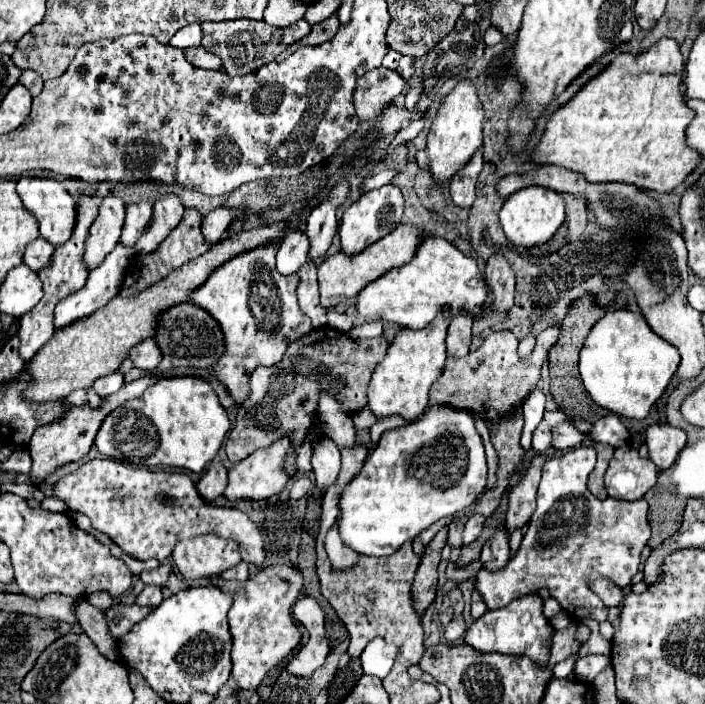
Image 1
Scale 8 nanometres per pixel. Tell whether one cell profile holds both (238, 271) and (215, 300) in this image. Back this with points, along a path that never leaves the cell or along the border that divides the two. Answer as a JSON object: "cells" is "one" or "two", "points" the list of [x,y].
{"cells":"one","points":[[217,297]]}

